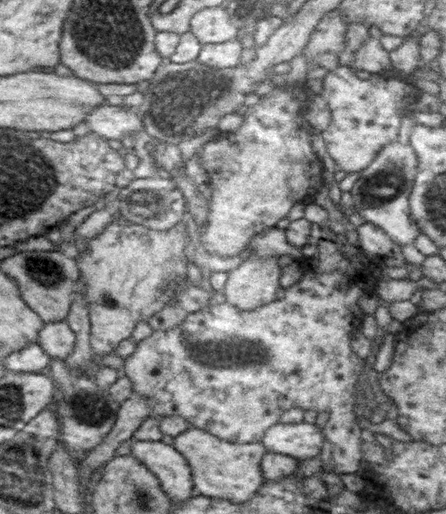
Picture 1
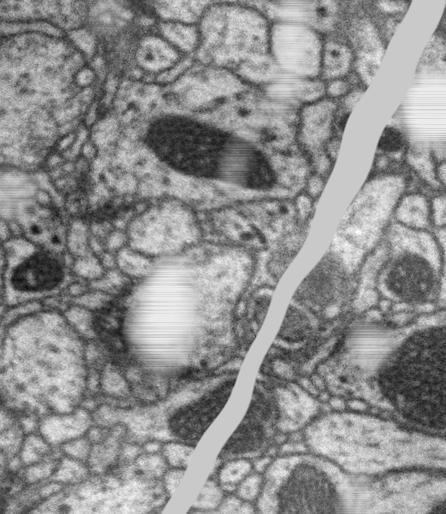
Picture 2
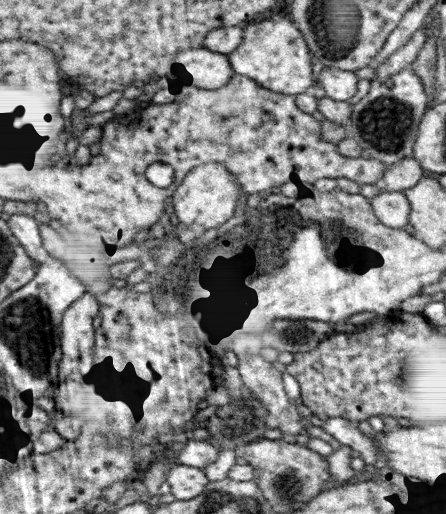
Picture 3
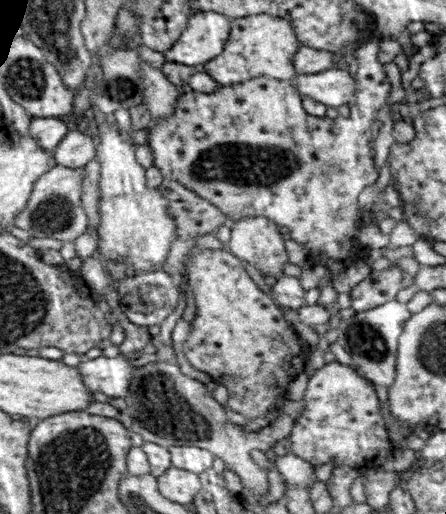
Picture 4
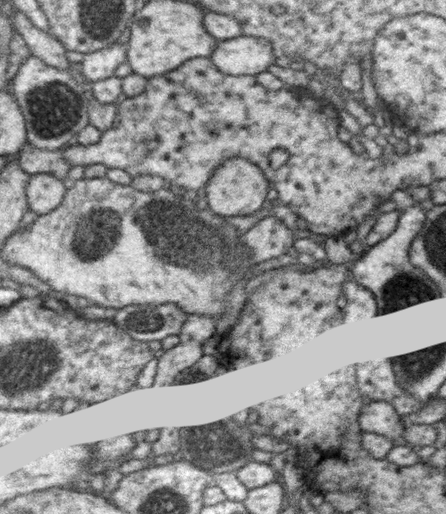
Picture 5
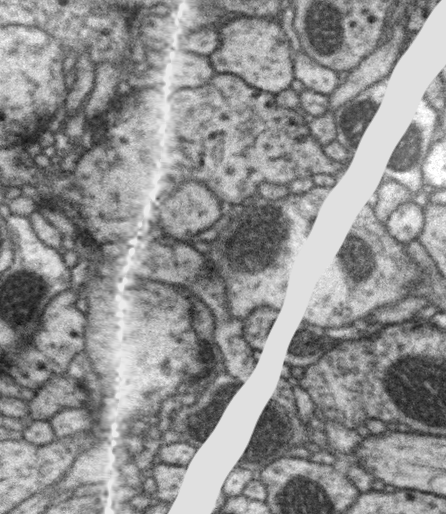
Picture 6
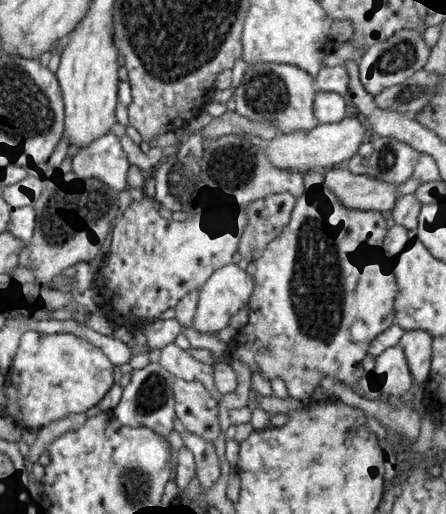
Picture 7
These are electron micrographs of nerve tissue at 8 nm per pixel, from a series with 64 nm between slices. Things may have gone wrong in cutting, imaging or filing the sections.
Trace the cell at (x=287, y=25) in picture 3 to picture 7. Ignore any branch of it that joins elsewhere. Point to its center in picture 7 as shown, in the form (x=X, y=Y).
(x=429, y=295)

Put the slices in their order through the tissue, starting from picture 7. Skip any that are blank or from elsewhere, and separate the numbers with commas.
7, 2, 4, 1, 6, 5, 3

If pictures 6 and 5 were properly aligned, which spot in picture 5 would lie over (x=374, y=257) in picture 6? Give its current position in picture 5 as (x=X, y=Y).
(x=74, y=232)

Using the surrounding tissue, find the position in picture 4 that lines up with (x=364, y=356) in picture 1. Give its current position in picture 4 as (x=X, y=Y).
(x=378, y=180)

